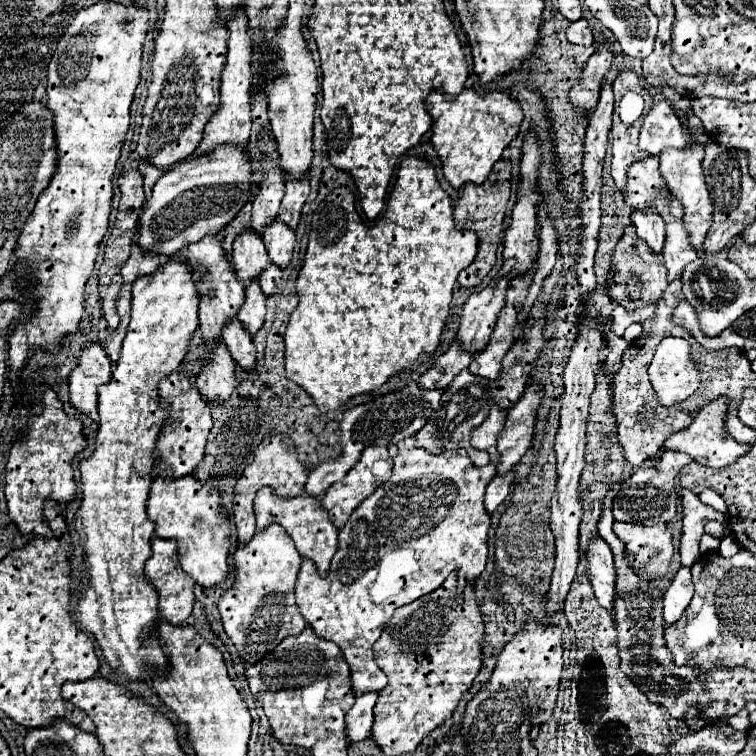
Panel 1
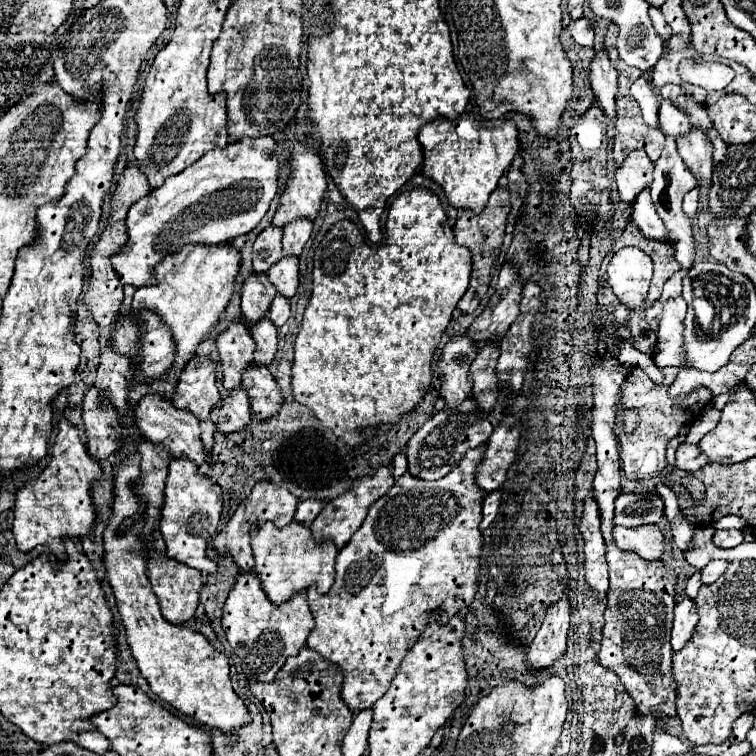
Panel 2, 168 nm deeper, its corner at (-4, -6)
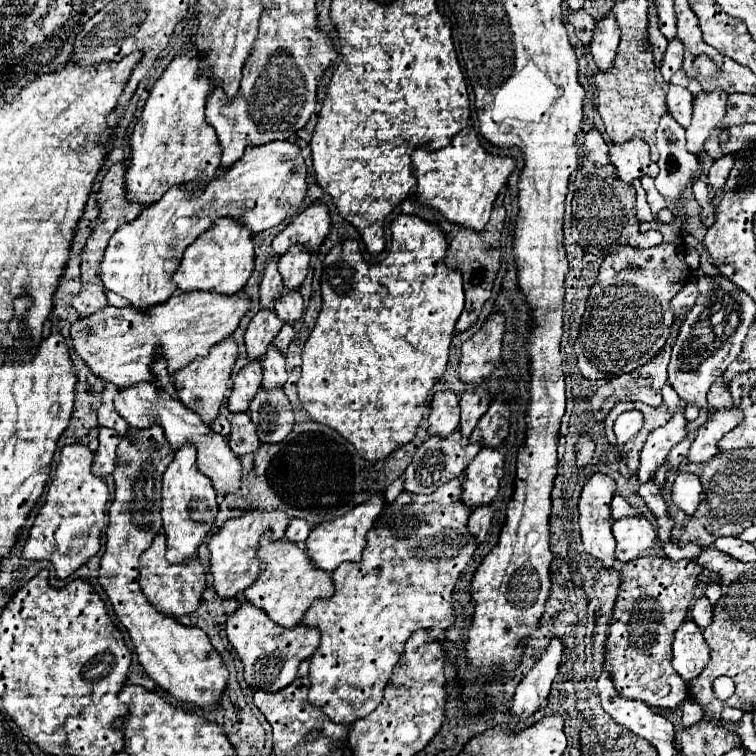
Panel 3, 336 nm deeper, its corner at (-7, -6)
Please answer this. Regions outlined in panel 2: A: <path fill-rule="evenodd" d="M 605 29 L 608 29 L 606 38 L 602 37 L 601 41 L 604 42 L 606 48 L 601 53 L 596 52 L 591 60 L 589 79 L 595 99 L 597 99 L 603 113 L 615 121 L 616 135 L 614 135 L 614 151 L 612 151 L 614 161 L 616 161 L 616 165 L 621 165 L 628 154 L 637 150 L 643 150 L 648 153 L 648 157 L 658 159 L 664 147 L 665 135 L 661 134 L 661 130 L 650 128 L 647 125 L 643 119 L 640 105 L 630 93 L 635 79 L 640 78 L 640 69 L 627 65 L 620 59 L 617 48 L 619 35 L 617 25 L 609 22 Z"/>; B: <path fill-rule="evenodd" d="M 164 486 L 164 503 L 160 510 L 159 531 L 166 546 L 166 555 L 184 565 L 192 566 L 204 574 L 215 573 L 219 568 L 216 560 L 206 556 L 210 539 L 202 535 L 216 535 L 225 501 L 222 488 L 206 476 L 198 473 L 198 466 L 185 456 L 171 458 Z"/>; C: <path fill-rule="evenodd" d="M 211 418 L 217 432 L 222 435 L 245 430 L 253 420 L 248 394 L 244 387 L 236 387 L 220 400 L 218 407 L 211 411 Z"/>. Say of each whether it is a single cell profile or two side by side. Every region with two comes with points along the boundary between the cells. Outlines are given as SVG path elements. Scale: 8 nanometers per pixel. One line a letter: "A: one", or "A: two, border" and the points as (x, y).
A: two, border (605, 50), (617, 72), (616, 92), (614, 95), (615, 120)
B: one
C: one

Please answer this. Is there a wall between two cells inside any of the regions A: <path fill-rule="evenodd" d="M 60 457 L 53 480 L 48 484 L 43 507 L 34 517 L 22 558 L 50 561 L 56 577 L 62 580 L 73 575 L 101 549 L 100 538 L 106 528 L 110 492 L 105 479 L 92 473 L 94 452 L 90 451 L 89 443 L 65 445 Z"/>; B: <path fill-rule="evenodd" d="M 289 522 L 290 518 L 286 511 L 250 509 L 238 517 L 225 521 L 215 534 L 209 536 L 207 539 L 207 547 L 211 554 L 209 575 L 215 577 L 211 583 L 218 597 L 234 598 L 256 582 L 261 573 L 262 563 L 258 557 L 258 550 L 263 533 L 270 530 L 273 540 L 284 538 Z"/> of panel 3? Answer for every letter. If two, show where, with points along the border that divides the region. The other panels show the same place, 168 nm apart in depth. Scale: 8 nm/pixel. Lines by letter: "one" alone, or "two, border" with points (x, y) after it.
A: one
B: one

